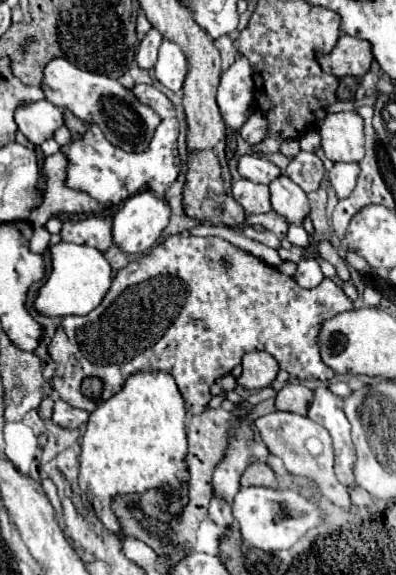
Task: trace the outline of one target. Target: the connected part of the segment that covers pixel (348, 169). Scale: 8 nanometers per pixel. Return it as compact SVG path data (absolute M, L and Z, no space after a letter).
M335 163L333 165L329 179L339 199L345 199L347 195L351 195L351 191L355 189L357 177L359 177L359 163Z

